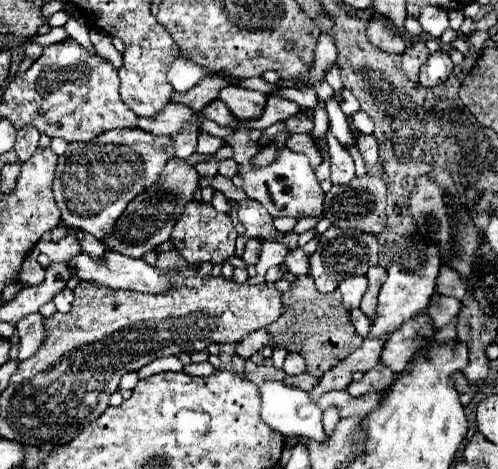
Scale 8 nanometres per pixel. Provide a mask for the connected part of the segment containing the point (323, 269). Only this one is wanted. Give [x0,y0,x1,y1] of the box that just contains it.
[310,226,378,294]

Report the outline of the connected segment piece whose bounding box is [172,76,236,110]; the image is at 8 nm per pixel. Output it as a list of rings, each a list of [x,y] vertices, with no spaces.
[[[206,76],[202,78],[194,88],[190,88],[184,94],[174,94],[172,102],[176,104],[186,104],[194,110],[202,110],[204,106],[208,106],[212,100],[218,98],[218,92],[226,86],[232,86],[236,82],[232,82],[232,78],[218,78],[218,76]]]

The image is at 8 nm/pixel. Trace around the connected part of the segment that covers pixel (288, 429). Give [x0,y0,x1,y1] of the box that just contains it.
[262,380,328,442]

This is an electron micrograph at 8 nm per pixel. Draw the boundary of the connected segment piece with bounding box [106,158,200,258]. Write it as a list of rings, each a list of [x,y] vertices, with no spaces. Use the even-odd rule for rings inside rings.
[[[172,158],[168,166],[164,168],[164,174],[156,180],[156,186],[150,186],[144,194],[138,194],[122,212],[122,216],[116,220],[116,226],[112,234],[106,236],[106,246],[112,252],[130,256],[130,258],[142,258],[146,252],[154,250],[158,244],[166,242],[170,238],[172,226],[176,224],[176,218],[180,218],[184,206],[192,202],[192,194],[198,188],[198,172],[194,166],[186,164],[180,158]]]

